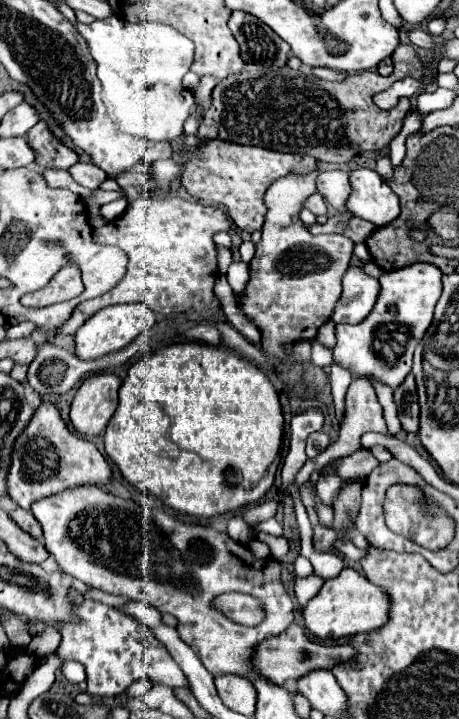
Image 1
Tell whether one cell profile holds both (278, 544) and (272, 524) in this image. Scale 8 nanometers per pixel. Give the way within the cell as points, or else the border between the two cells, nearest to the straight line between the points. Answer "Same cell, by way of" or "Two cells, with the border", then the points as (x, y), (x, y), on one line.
Two cells, with the border (257, 539), (258, 534), (260, 534), (260, 532), (266, 532), (267, 534), (272, 534), (273, 536), (283, 535)

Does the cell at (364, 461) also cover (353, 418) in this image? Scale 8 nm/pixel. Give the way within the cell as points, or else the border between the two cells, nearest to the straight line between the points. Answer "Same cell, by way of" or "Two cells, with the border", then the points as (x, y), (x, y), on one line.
Two cells, with the border (320, 472), (332, 460), (349, 456), (361, 447)

